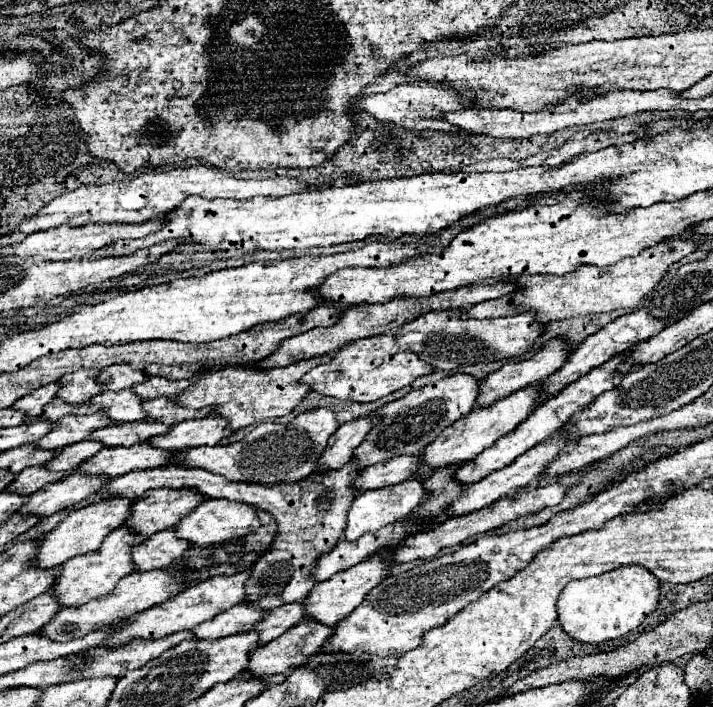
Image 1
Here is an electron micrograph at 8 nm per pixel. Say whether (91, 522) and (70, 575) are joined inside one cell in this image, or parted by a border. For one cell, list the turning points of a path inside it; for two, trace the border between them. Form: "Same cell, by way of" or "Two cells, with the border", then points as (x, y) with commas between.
Two cells, with the border (62, 567), (71, 558), (100, 550), (105, 538), (108, 538), (109, 534), (112, 534), (113, 530), (116, 530), (119, 526)

